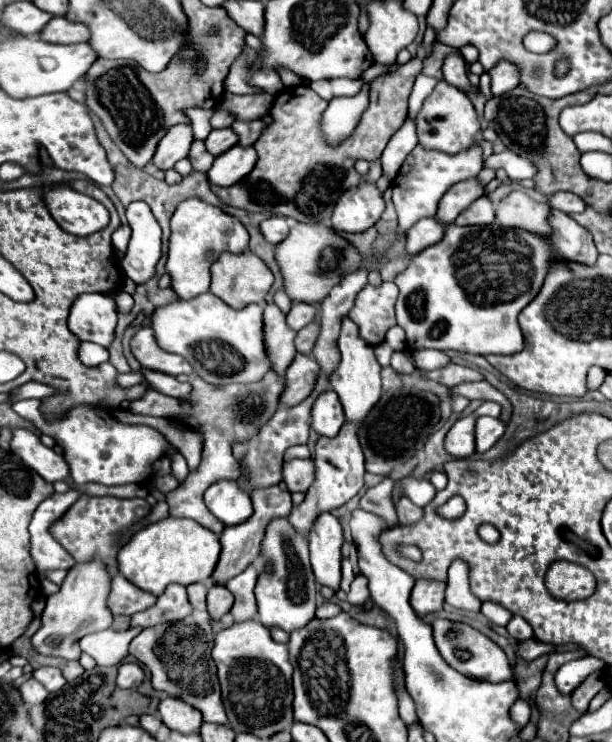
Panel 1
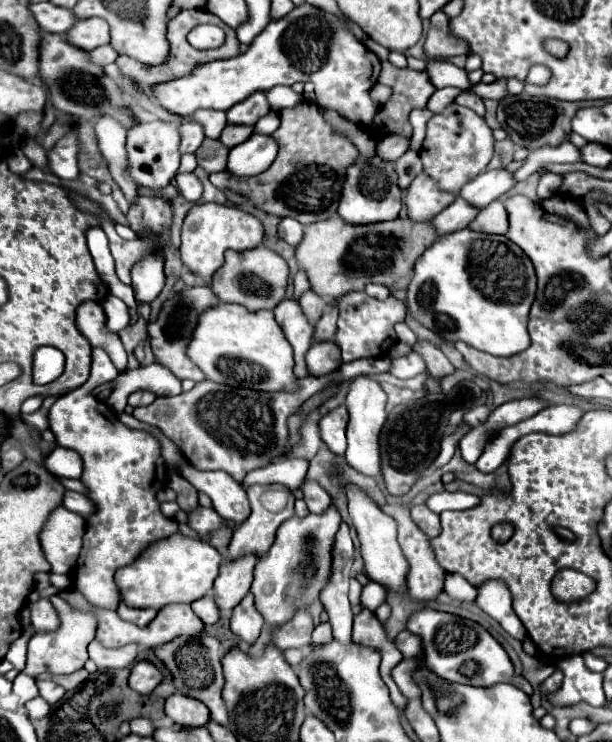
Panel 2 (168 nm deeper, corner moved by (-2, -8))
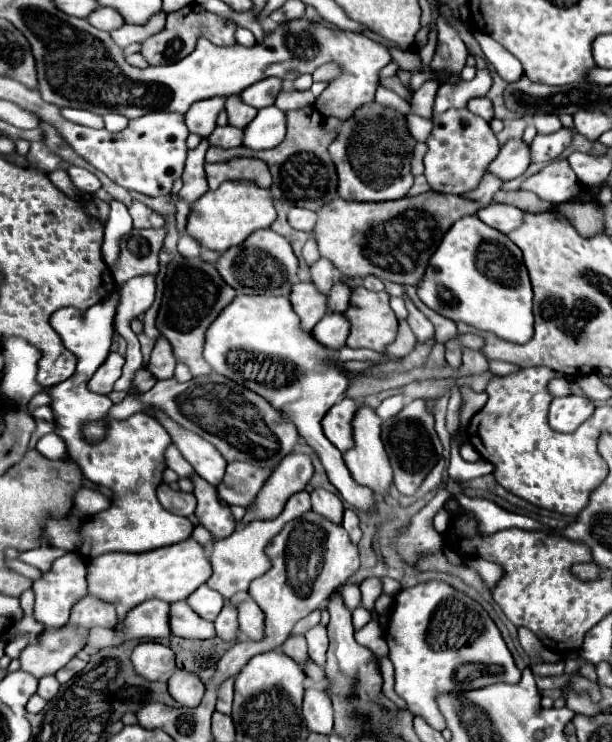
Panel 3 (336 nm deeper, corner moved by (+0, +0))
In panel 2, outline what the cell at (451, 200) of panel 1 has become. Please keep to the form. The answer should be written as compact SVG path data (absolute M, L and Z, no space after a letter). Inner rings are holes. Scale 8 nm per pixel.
M491 169L477 175L471 183L461 189L461 197L467 199L475 207L487 207L491 201L507 193L515 185L515 177L507 169Z

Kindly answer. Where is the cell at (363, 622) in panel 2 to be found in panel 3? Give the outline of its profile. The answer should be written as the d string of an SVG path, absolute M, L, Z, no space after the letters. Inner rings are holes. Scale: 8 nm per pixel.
M357 607L353 611L353 627L355 627L355 631L359 631L361 627L365 627L369 621L371 621L371 613L365 607Z

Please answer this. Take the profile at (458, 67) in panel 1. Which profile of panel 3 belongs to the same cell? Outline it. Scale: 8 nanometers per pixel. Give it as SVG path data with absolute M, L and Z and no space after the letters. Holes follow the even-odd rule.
M475 97L475 99L471 99L471 101L467 103L467 107L469 107L475 115L483 117L485 121L491 121L491 119L493 119L493 105L491 105L491 101L489 101L487 97Z

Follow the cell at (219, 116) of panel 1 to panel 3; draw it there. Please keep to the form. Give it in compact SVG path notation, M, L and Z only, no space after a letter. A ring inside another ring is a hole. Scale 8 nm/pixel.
M263 79L259 83L253 83L251 87L247 87L247 91L243 91L239 97L243 103L255 107L255 109L263 109L275 103L275 97L279 95L279 87L283 85L281 79Z

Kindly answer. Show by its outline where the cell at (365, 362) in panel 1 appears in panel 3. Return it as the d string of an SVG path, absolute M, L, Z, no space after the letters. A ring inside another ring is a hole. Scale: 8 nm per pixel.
M359 403L355 417L353 417L353 439L355 445L353 449L343 453L343 459L351 471L351 475L361 483L371 487L377 495L385 493L389 489L389 485L393 483L393 473L391 473L391 465L389 465L389 457L385 453L383 441L381 441L381 425L379 425L379 415L375 413L373 407Z

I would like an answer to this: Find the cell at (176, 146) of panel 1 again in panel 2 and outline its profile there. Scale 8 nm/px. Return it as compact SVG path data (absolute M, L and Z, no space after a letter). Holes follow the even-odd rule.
M185 121L181 125L181 153L195 153L197 147L203 143L205 133L203 125L197 121Z

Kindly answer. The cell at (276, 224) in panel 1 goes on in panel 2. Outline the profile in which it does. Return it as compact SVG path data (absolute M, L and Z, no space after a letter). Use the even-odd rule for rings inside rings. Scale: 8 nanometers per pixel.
M285 217L285 219L279 223L279 237L281 237L283 241L287 241L289 245L299 245L301 239L303 239L303 229L305 229L303 223L297 223L297 219Z

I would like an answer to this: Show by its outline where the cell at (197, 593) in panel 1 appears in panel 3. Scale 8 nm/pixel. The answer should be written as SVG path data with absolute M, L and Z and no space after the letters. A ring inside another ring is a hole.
M201 585L197 591L193 591L187 599L185 599L203 619L207 621L215 621L215 617L219 615L219 611L223 609L223 597L209 589L207 585Z

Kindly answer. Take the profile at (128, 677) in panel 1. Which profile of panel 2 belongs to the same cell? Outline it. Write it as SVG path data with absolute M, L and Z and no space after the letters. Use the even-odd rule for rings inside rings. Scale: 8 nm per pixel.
M137 661L129 675L129 687L141 695L149 695L163 679L163 673L157 665L149 661Z

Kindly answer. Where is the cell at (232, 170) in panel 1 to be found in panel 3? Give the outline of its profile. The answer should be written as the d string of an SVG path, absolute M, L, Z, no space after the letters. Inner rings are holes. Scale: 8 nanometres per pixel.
M277 107L259 109L257 117L245 127L243 147L253 151L265 151L277 147L285 139L285 113Z

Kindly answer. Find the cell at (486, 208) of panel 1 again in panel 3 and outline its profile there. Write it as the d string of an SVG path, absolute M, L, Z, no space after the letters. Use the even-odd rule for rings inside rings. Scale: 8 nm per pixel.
M491 203L487 207L481 207L475 215L483 223L487 223L487 225L503 231L503 233L509 233L515 227L519 227L521 217L523 217L523 211L519 211L513 205L505 205L505 203Z

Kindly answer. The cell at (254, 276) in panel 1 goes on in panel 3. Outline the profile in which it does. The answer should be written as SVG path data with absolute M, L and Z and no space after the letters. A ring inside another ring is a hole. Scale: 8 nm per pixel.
M259 229L239 247L227 249L215 267L229 287L247 295L289 295L293 283L297 281L297 257L293 255L287 239L271 229Z

